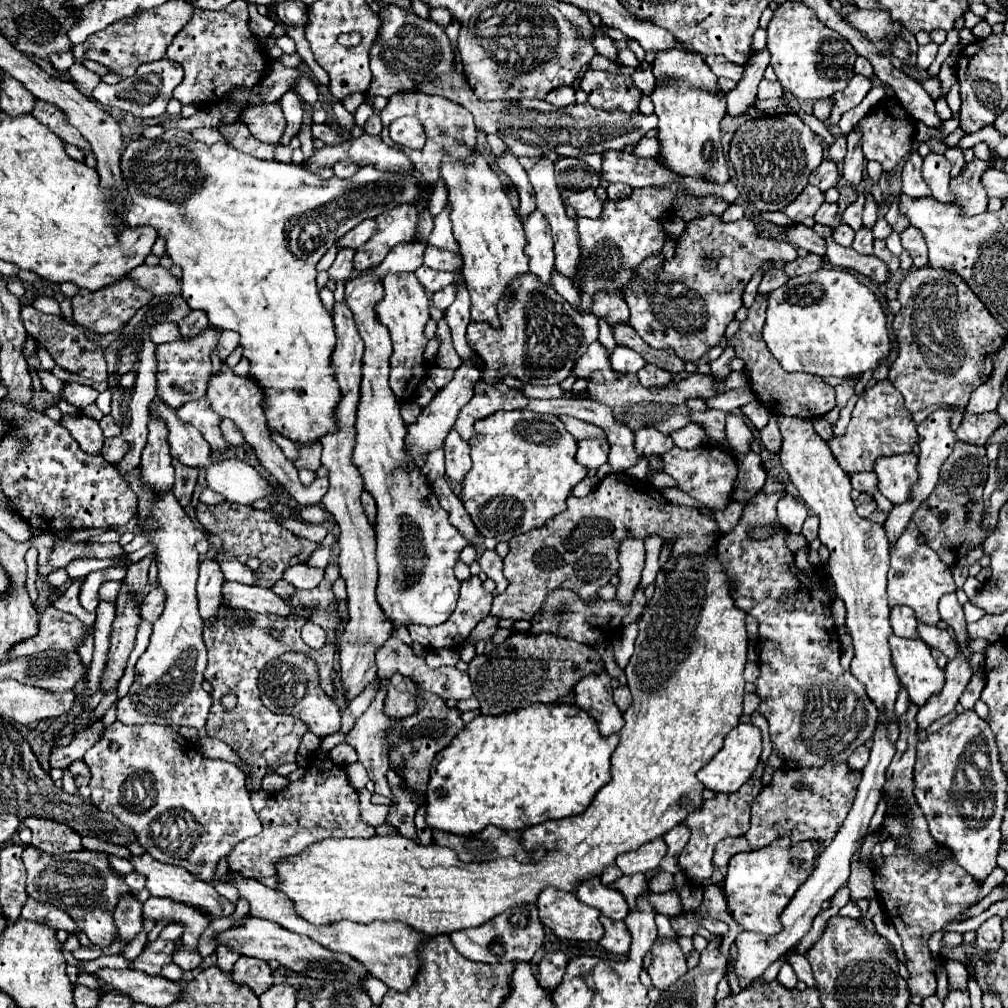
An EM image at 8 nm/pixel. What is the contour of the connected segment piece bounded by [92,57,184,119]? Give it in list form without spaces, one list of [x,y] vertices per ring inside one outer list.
[[[158,59],[156,63],[144,63],[138,67],[138,71],[124,79],[118,85],[108,85],[108,83],[98,83],[96,89],[92,91],[94,101],[98,101],[102,107],[114,107],[120,111],[128,111],[132,115],[138,115],[142,119],[154,119],[160,117],[166,111],[166,103],[172,97],[174,87],[183,79],[183,69],[178,63],[172,63],[170,59]]]

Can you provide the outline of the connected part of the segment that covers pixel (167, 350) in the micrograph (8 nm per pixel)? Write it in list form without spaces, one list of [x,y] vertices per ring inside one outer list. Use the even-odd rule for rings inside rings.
[[[206,327],[200,335],[196,335],[196,339],[176,339],[172,343],[164,343],[158,345],[156,355],[158,355],[158,395],[162,397],[162,401],[166,405],[170,405],[172,409],[178,409],[180,405],[200,399],[202,395],[206,395],[206,383],[212,375],[212,361],[210,355],[216,349],[220,337],[220,329],[218,327]]]

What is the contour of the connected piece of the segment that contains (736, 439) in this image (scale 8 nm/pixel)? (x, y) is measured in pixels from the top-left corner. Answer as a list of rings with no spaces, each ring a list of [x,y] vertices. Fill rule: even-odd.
[[[730,415],[726,421],[726,441],[737,454],[744,455],[750,451],[750,443],[754,441],[754,435],[750,431],[750,427],[744,423],[742,417],[738,415]]]

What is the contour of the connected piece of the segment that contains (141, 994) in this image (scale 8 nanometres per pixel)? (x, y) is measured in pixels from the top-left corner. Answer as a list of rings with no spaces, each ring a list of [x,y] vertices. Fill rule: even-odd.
[[[104,967],[98,969],[94,977],[116,991],[130,995],[136,1003],[144,1003],[148,1007],[168,1007],[180,999],[180,987],[162,975],[146,975],[136,969]]]

